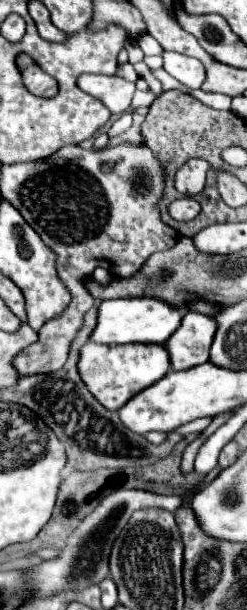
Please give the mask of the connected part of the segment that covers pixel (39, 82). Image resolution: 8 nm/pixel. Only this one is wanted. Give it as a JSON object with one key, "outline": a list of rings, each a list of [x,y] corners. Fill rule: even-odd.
{"outline":[[[20,53],[16,57],[16,65],[22,73],[22,81],[24,87],[36,95],[36,97],[56,97],[58,93],[58,83],[54,77],[50,77],[48,73],[44,73],[36,61],[32,57],[28,57],[26,53]]]}

